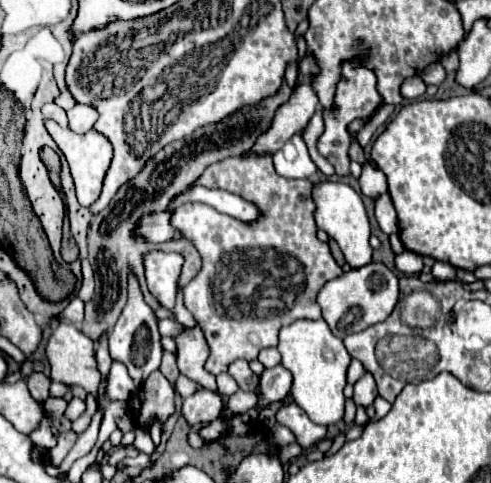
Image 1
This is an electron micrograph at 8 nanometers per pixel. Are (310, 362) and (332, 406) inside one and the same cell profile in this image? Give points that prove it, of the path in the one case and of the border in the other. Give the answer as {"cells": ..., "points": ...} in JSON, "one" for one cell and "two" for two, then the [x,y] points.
{"cells":"one","points":[[321,397]]}

